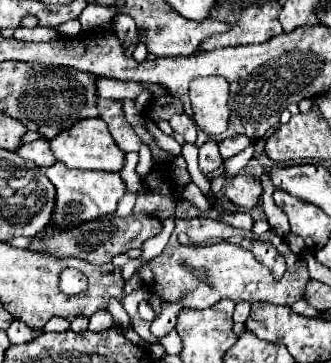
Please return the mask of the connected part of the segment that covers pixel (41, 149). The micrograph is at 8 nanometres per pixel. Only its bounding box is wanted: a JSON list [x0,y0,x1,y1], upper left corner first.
[17,139,55,167]

